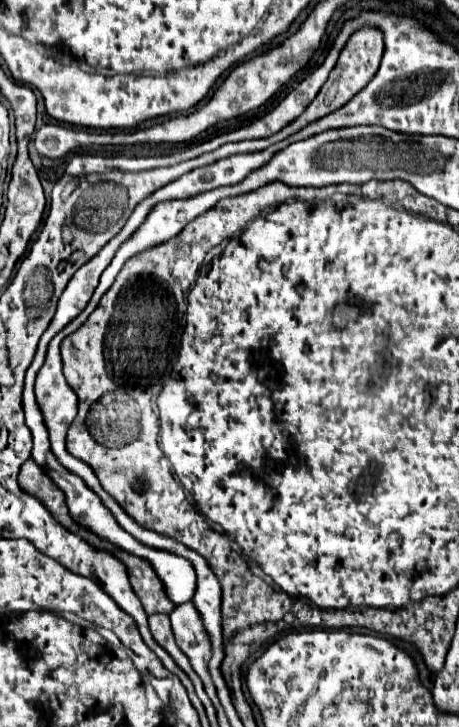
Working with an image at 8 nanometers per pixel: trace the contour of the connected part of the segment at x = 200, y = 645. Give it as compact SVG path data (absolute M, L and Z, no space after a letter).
M191 602L179 604L169 614L169 620L171 620L171 630L173 630L177 646L187 654L193 670L203 680L205 692L213 700L213 706L221 706L219 698L215 694L215 686L211 682L211 676L207 672L211 644L207 640L207 634L203 634L203 624L199 624L199 618L195 616L195 608L191 608Z

